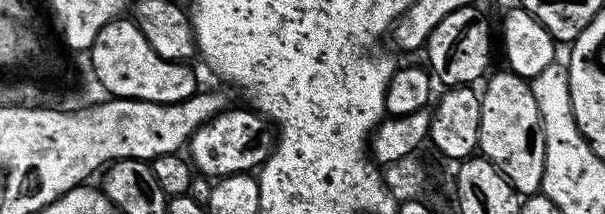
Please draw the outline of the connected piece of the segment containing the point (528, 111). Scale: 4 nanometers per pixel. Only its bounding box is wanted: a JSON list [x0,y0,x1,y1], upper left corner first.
[478,71,545,198]

